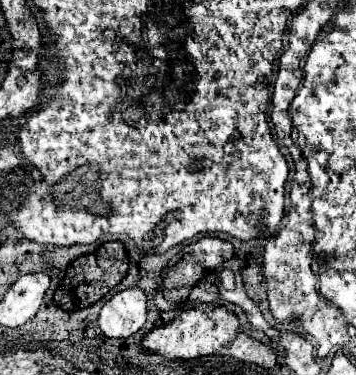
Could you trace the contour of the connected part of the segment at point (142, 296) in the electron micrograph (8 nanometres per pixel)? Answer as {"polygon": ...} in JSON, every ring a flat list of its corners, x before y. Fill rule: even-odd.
{"polygon":[[127,288,107,300,99,314,99,328,109,338,129,338,147,322,147,294]]}

